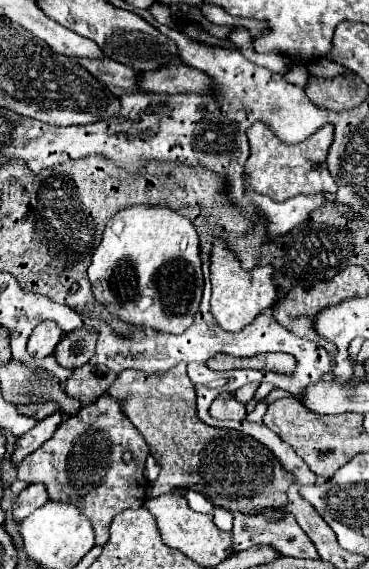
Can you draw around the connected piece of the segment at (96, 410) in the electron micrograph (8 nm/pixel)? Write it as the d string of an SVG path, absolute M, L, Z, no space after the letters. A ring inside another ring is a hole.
M102 395L96 403L82 407L78 415L64 419L42 447L20 463L18 479L26 483L42 483L50 501L72 503L78 507L94 527L96 545L102 547L108 541L112 519L126 509L142 507L146 501L146 457L148 445L142 433L122 413L116 399ZM126 451L132 453L130 463L122 461Z

